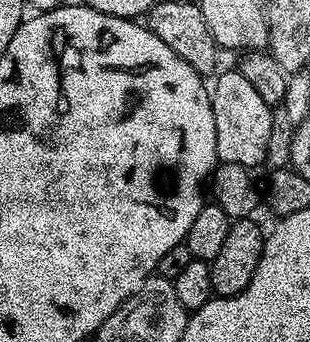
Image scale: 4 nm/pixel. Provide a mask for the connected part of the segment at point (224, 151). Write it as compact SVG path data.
M231 69L221 75L214 80L215 87L213 83L210 88L213 125L217 129L218 162L241 165L248 169L262 168L266 164L266 150L269 147L272 104L261 101L257 89L245 81L239 70Z

